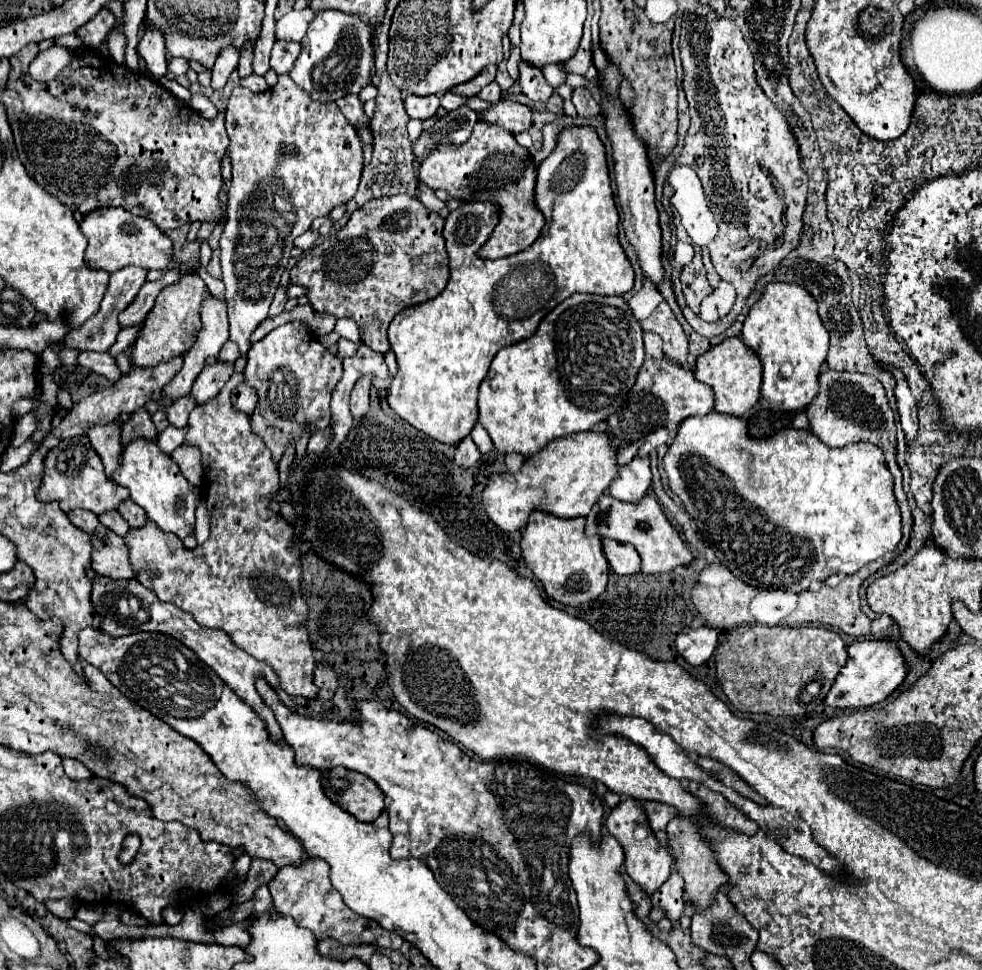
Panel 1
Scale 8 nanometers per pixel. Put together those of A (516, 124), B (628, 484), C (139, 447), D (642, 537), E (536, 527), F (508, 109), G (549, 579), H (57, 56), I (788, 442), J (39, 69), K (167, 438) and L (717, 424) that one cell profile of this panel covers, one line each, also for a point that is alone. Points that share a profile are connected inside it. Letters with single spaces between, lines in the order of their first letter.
A F
B
C
D
E G
H J
I L
K

